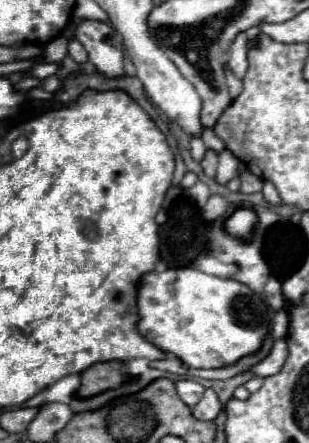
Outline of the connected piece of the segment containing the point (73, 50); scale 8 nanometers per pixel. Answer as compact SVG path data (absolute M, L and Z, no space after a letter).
M68 39L68 55L76 61L76 63L84 63L88 57L86 57L86 51L82 49L82 45L76 41L76 39Z

